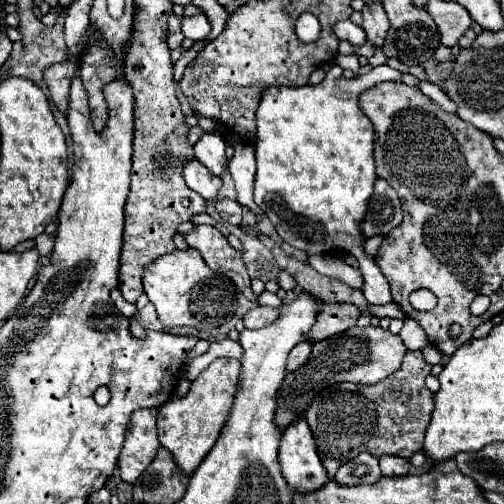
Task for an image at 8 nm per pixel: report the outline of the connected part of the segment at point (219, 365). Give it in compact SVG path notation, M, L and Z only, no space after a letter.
M216 358L190 386L188 394L178 398L172 396L164 406L158 408L158 438L164 448L172 452L180 470L188 470L192 474L204 456L214 448L238 390L238 376L242 364L232 358Z

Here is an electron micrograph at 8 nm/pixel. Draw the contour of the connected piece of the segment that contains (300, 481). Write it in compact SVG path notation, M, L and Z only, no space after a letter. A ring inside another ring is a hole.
M300 418L296 426L284 430L278 448L278 462L282 476L294 492L314 492L330 480L316 452L312 430L304 418Z

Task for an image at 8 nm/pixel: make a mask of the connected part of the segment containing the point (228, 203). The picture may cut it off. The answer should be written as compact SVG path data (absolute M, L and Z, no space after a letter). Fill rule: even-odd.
M228 198L218 200L216 202L216 210L230 224L240 224L240 220L242 220L242 206L236 200L228 200Z

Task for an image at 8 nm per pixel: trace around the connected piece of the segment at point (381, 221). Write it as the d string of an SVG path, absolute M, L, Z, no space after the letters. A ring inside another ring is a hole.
M376 180L374 194L368 204L366 218L362 222L362 234L366 238L376 234L390 234L392 228L396 228L402 222L402 210L400 210L400 198L396 190L386 180Z

